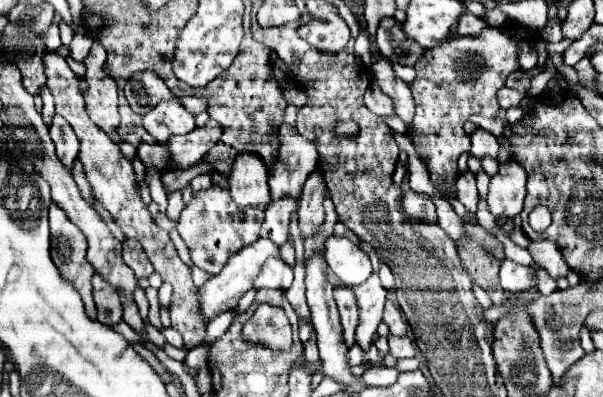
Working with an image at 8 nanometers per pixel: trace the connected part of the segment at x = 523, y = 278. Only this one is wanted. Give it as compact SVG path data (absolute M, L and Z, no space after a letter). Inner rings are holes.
M505 260L501 264L501 272L499 272L499 280L503 290L507 292L521 292L521 290L529 290L531 288L531 278L533 278L533 268L515 264L511 260Z

